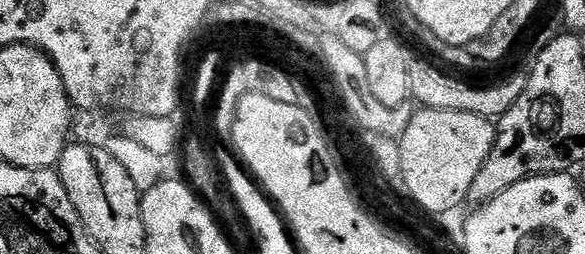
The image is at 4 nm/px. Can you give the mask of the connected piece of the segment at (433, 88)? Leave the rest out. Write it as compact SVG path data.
M418 59L411 60L408 75L410 76L410 92L419 106L444 111L464 111L491 119L500 119L509 111L512 103L520 99L527 79L525 72L514 73L511 77L504 78L499 85L486 85L481 89L480 86L469 85L458 77L449 77L444 70L437 69L430 61L418 61Z

